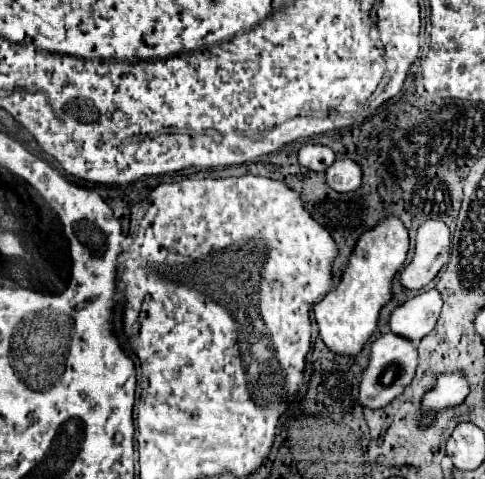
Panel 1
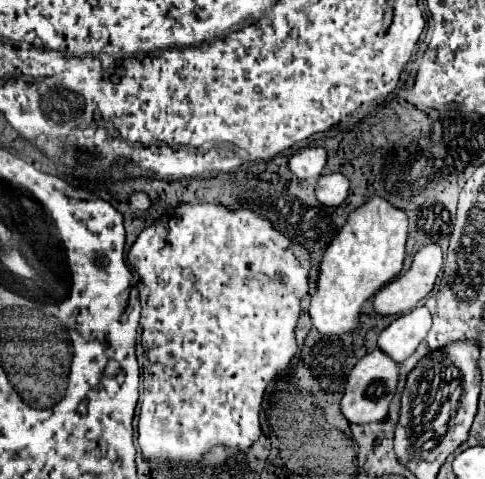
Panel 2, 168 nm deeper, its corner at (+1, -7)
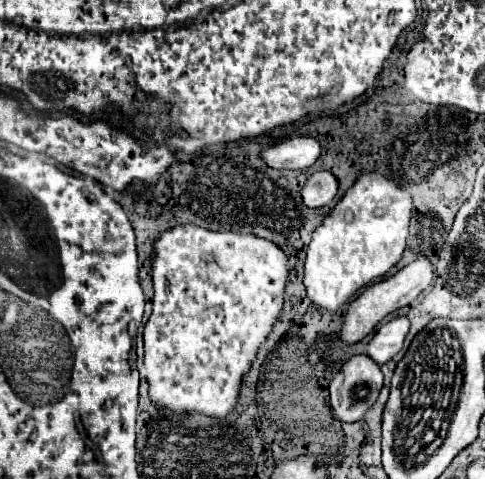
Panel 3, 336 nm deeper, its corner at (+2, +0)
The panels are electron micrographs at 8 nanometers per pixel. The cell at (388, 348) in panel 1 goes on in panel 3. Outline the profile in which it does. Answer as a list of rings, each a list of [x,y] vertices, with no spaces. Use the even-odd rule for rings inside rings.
[[[366,355],[350,357],[328,387],[330,389],[330,407],[332,407],[334,415],[340,421],[348,421],[348,423],[360,421],[364,417],[364,413],[376,403],[382,385],[384,385],[384,375],[382,375],[380,365],[374,359],[370,359]]]

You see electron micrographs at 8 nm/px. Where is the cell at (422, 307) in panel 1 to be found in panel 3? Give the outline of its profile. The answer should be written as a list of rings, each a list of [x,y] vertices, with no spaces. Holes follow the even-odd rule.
[[[396,317],[392,321],[388,321],[386,325],[382,325],[376,331],[372,341],[368,343],[366,353],[370,357],[374,357],[374,361],[378,361],[378,363],[390,361],[402,349],[408,331],[410,331],[408,317]]]

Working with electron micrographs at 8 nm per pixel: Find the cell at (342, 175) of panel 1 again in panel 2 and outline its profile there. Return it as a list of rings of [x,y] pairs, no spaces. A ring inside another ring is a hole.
[[[343,174],[321,176],[315,186],[315,196],[323,206],[339,206],[349,192],[349,182]]]

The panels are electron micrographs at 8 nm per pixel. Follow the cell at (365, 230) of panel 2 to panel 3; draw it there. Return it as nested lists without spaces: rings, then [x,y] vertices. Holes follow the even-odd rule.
[[[366,173],[358,177],[354,187],[346,191],[326,221],[312,233],[304,271],[308,299],[316,307],[334,313],[358,289],[388,273],[388,269],[402,259],[410,213],[410,195],[394,181],[378,173]],[[346,211],[352,211],[352,221],[346,221]]]

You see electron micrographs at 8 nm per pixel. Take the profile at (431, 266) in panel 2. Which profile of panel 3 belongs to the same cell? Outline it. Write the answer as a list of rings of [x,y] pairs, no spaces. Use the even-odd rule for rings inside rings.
[[[418,255],[410,265],[402,267],[396,275],[386,277],[386,279],[382,279],[380,283],[374,283],[374,285],[366,287],[366,289],[358,295],[358,299],[350,303],[348,313],[346,313],[346,319],[344,319],[344,327],[342,327],[340,339],[342,339],[344,343],[348,343],[348,345],[358,343],[360,339],[364,339],[364,337],[380,323],[380,319],[384,319],[386,315],[390,315],[392,311],[396,311],[396,309],[400,309],[400,307],[406,307],[406,305],[410,305],[412,301],[416,301],[416,297],[418,297],[426,287],[430,287],[432,277],[434,277],[434,265],[432,265],[430,257]]]

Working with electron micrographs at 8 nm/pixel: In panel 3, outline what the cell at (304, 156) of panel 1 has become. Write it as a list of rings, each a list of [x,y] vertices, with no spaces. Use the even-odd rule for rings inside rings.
[[[288,137],[262,151],[262,159],[274,169],[308,169],[320,157],[320,143],[312,137]]]

